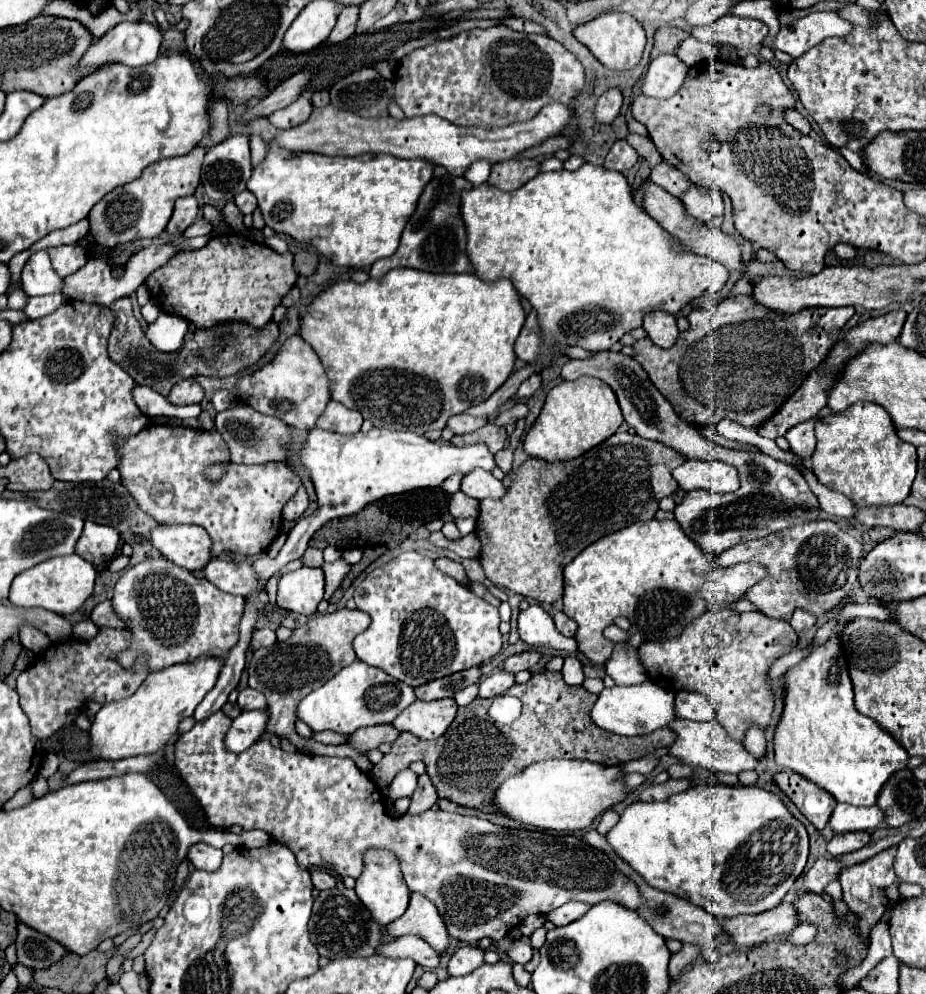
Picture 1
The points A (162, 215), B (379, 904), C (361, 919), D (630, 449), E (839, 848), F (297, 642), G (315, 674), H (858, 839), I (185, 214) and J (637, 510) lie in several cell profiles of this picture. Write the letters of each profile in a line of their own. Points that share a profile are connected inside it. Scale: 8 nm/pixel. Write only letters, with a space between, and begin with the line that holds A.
A
B
C
D J
E H
F G
I

